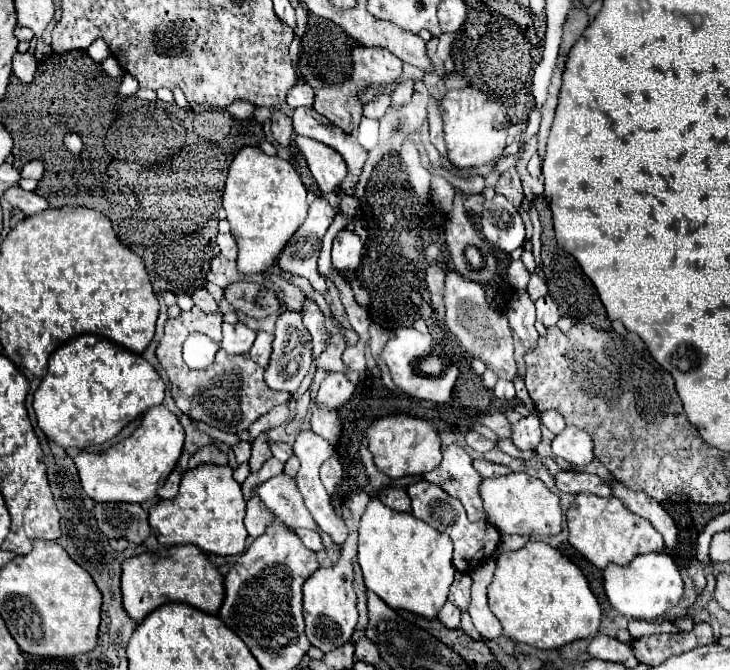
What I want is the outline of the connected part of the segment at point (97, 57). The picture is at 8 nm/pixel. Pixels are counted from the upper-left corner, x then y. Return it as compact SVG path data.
M102 40L92 42L92 44L90 44L90 48L88 48L86 52L88 52L88 56L90 56L94 62L102 62L102 60L106 60L106 58L110 58L110 56L112 56L110 48L108 48L108 46L106 46L106 42L102 42Z

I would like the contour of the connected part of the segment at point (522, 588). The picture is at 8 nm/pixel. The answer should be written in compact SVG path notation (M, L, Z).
M528 542L516 552L502 552L496 560L494 580L488 586L488 606L504 628L504 636L538 650L556 650L574 640L594 636L600 626L600 604L582 570L546 542Z

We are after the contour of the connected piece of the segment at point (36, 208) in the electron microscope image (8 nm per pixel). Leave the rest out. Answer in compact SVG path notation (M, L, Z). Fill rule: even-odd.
M20 186L8 188L8 190L6 190L6 200L8 200L12 206L20 208L26 216L34 216L34 214L40 214L40 212L50 210L50 204L48 204L42 196L38 196L38 194L34 194L34 192L26 192L26 190L22 190Z

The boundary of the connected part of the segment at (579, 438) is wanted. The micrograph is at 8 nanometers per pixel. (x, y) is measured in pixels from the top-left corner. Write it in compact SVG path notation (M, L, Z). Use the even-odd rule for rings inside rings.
M566 426L552 440L552 450L554 450L556 456L564 458L574 468L584 468L594 458L594 454L592 454L592 438L584 430L576 428L576 426Z

